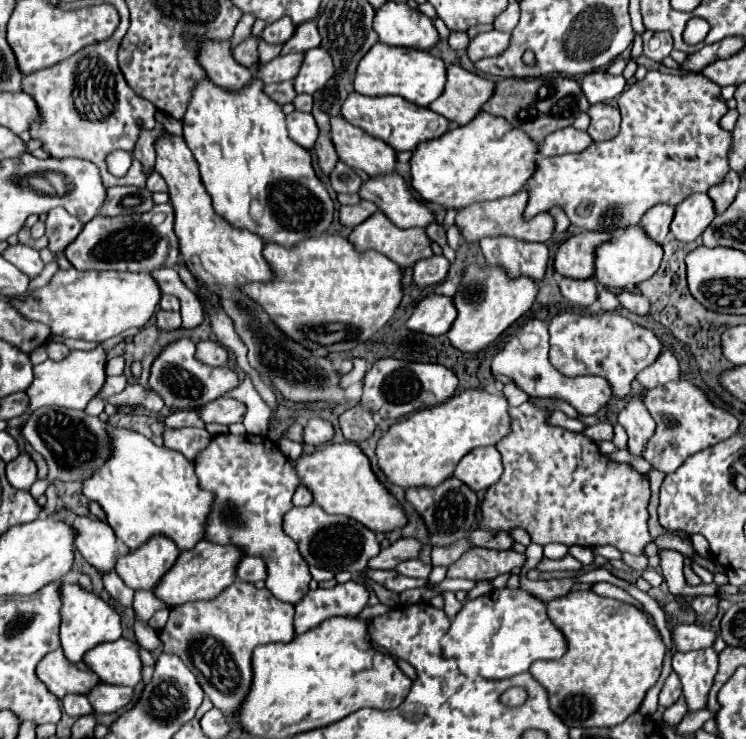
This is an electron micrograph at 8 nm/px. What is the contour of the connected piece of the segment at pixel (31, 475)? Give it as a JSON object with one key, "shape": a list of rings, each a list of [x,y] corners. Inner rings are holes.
{"shape":[[[24,452],[12,462],[6,464],[6,476],[8,482],[18,490],[30,490],[30,486],[36,482],[36,464],[34,460]]]}

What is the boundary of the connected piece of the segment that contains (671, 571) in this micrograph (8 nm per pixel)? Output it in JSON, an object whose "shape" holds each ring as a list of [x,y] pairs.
{"shape":[[[660,548],[658,552],[660,558],[660,568],[662,568],[662,576],[668,582],[668,588],[676,597],[695,597],[697,595],[715,595],[719,588],[714,582],[710,584],[701,583],[698,586],[688,586],[682,574],[682,562],[684,556],[676,550],[666,550]]]}

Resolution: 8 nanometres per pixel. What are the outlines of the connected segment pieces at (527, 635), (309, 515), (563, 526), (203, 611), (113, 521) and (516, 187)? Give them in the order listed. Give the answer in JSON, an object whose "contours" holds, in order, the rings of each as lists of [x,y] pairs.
{"contours":[[[[492,590],[476,600],[470,600],[454,616],[440,644],[444,658],[458,660],[458,670],[464,676],[482,676],[486,680],[504,680],[526,672],[536,660],[554,660],[564,656],[564,638],[548,620],[544,602],[532,594],[516,590]]],[[[318,504],[292,508],[288,514],[284,514],[282,530],[298,544],[298,550],[308,564],[332,572],[342,572],[342,570],[362,572],[366,570],[368,558],[380,552],[380,542],[372,530],[364,528],[362,524],[358,524],[348,516],[326,514]]],[[[532,402],[510,408],[510,432],[496,444],[496,450],[502,454],[504,474],[492,488],[488,488],[482,500],[480,528],[504,532],[524,528],[532,542],[540,546],[550,542],[560,542],[566,546],[612,544],[620,552],[642,554],[642,548],[652,542],[652,536],[648,534],[648,480],[634,468],[628,468],[628,464],[610,462],[604,454],[598,454],[596,444],[584,434],[548,426],[548,416],[548,410],[536,408]]],[[[234,582],[220,596],[206,602],[188,602],[170,608],[170,618],[160,630],[164,652],[180,656],[194,672],[198,684],[226,718],[234,720],[252,684],[252,650],[260,644],[290,642],[294,638],[294,606],[278,600],[268,588],[258,590],[248,582]]],[[[105,412],[99,418],[108,424],[112,450],[104,466],[82,482],[82,494],[102,506],[106,522],[130,550],[138,548],[154,534],[168,536],[180,550],[192,548],[204,538],[206,516],[214,500],[210,492],[198,486],[194,464],[172,448],[156,446],[136,430],[112,426]]],[[[480,112],[470,124],[460,126],[458,130],[450,130],[436,140],[428,140],[416,146],[410,158],[410,184],[424,202],[432,202],[442,208],[460,210],[474,202],[488,202],[520,192],[536,168],[536,160],[534,160],[536,152],[538,146],[532,144],[532,140],[528,140],[524,132],[512,128],[506,120],[500,120],[496,116],[486,116],[486,112]]]]}

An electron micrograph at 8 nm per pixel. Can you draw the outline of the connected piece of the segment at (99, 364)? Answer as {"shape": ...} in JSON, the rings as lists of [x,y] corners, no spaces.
{"shape":[[[131,328],[114,338],[108,338],[100,342],[92,350],[72,350],[64,360],[54,362],[46,360],[38,366],[34,366],[34,380],[30,388],[26,390],[30,404],[28,410],[36,410],[40,406],[62,406],[62,408],[74,408],[74,410],[84,410],[86,404],[102,390],[104,380],[106,380],[106,352],[112,350],[118,342],[125,340],[126,336],[133,337],[138,334],[142,328]]]}

